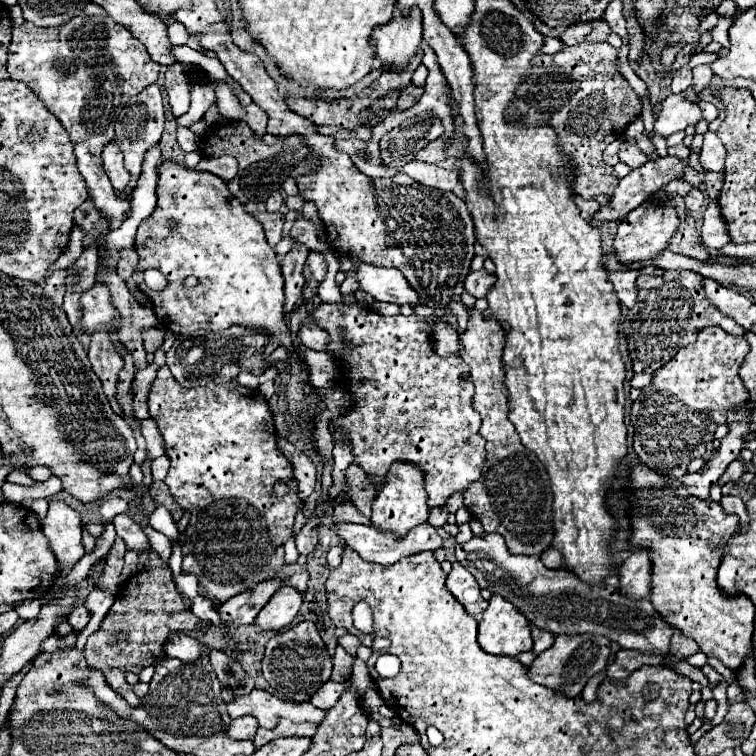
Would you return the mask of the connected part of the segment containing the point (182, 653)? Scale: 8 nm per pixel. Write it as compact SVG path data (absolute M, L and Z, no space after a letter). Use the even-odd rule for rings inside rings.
M171 633L165 643L165 655L177 657L181 661L195 661L201 655L201 651L209 653L209 647L187 633Z

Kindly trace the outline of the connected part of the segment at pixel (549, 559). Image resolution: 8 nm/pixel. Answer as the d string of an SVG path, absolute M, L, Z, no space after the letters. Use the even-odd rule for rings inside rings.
M555 547L547 549L547 551L541 555L541 561L543 561L543 565L545 565L545 567L549 567L549 569L559 569L559 567L561 567L561 563L563 563L561 553L559 553Z

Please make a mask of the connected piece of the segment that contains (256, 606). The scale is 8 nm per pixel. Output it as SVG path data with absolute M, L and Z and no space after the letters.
M281 579L261 581L255 585L255 589L247 589L243 593L231 597L231 601L223 603L219 609L221 621L229 627L251 625L255 621L257 613L267 605L271 595L281 587L281 583L283 583Z

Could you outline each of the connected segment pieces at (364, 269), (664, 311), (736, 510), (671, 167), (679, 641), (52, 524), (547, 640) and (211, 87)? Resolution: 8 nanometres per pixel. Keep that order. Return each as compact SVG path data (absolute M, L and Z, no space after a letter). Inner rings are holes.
M359 263L357 281L363 291L373 295L377 301L397 303L397 305L421 305L423 297L407 283L399 269L375 267L369 263Z
M665 271L663 277L641 273L637 277L637 301L627 311L623 333L633 361L633 373L655 373L675 353L693 343L697 333L709 325L719 325L731 335L743 335L745 329L721 313L703 291L703 277L693 271Z
M725 495L725 497L721 499L721 507L723 507L725 513L729 513L729 515L737 515L741 527L747 527L749 517L747 517L747 511L745 511L745 503L743 503L739 497Z
M667 155L655 161L649 159L645 165L633 169L627 177L619 181L609 203L599 207L599 211L593 215L593 223L623 219L629 211L637 209L647 199L647 195L663 189L669 181L681 177L685 165L687 161Z
M675 631L673 633L673 637L671 637L671 647L669 647L669 655L675 655L675 657L683 657L683 659L687 659L689 655L693 655L693 653L697 653L699 651L699 647L691 641L691 639L687 639L687 637L683 637L679 631Z
M61 499L49 501L47 517L43 519L43 533L51 541L51 549L57 561L63 565L55 585L61 585L71 571L71 567L83 557L85 549L81 545L81 517Z
M531 627L531 633L533 633L533 651L535 651L535 655L539 655L539 653L543 653L545 649L549 649L551 645L553 645L553 635L549 633L549 631L541 631L541 629L535 629L535 627Z
M203 81L203 85L191 85L191 109L177 119L179 125L191 127L193 123L201 121L205 111L215 103L215 85L217 81Z

